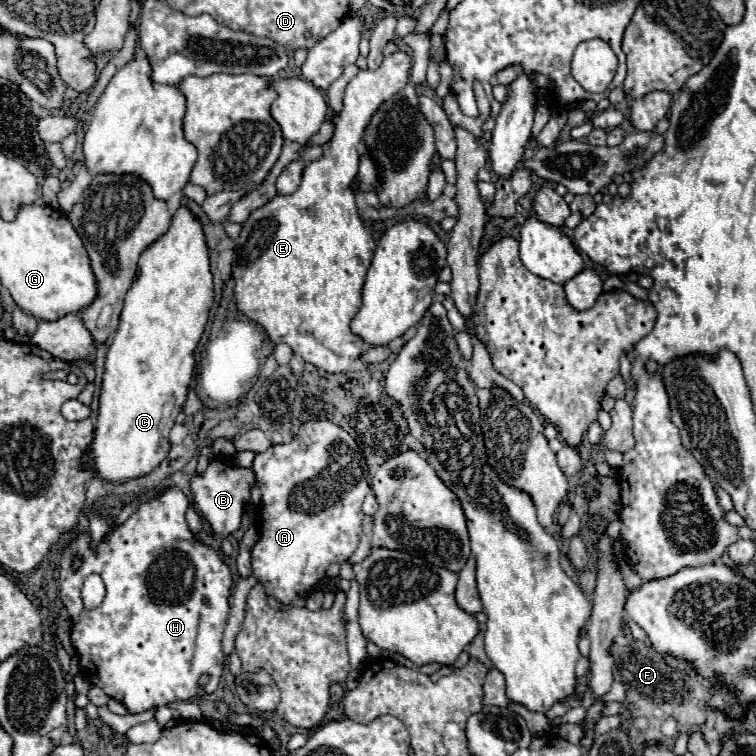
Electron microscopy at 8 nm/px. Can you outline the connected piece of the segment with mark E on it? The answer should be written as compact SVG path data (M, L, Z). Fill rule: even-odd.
M396 52L394 56L384 58L378 70L360 68L344 90L342 110L330 116L334 126L332 138L322 146L322 156L304 166L298 190L288 196L278 194L268 204L254 210L242 224L242 232L234 246L232 278L238 312L258 322L266 330L272 344L282 342L290 346L294 354L304 358L304 362L330 374L346 372L352 360L358 360L366 348L366 344L350 332L350 320L356 316L362 304L360 294L376 248L374 238L364 228L356 212L354 190L350 188L358 170L358 146L362 142L362 132L378 106L398 94L408 80L410 56L406 52Z

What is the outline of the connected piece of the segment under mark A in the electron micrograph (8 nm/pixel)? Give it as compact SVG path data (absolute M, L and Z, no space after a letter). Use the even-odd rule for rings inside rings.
M314 420L302 424L290 444L270 446L256 454L252 470L256 484L262 490L258 514L260 538L252 546L252 574L258 578L258 584L264 586L266 596L272 596L282 604L292 604L326 576L330 564L346 562L356 550L364 522L362 500L370 490L368 466L358 444L348 432L328 420Z

